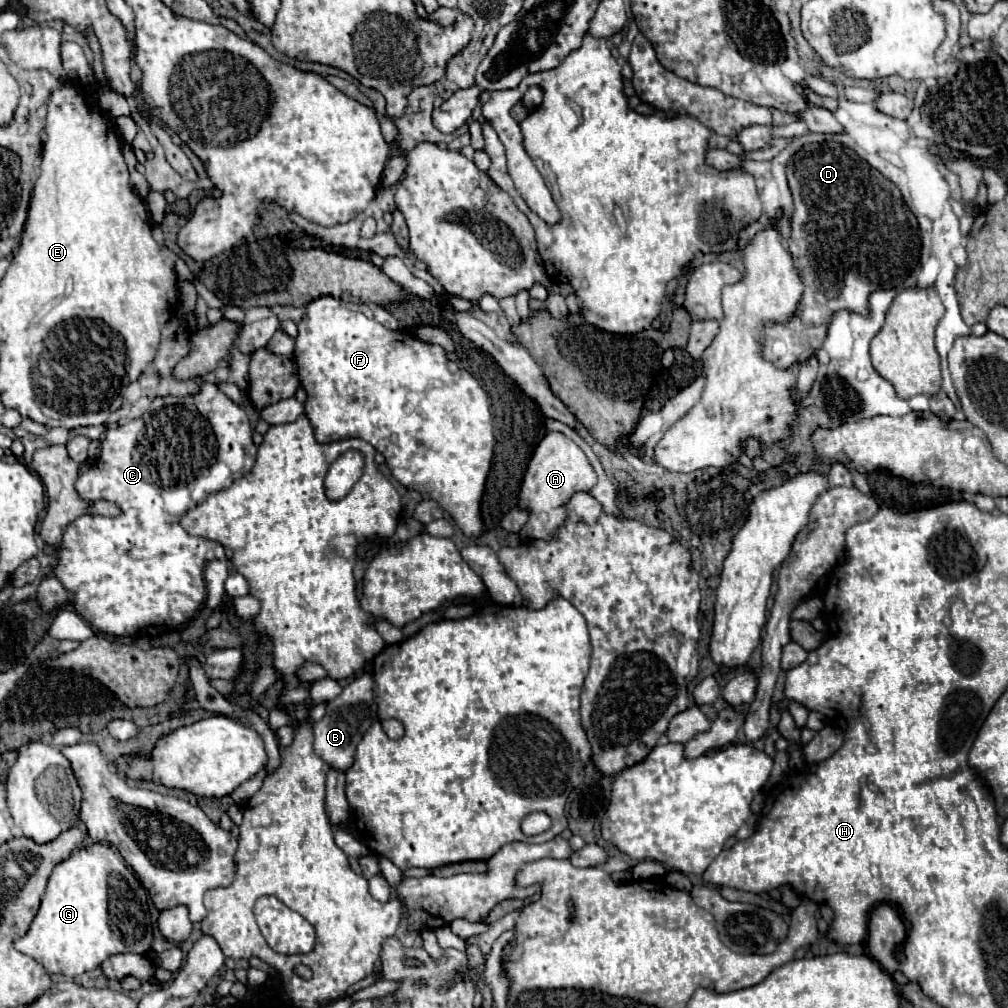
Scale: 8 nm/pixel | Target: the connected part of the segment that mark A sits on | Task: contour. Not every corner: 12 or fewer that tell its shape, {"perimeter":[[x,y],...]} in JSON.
{"perimeter":[[561,432],[539,442],[523,476],[519,534],[553,538],[597,474]]}

